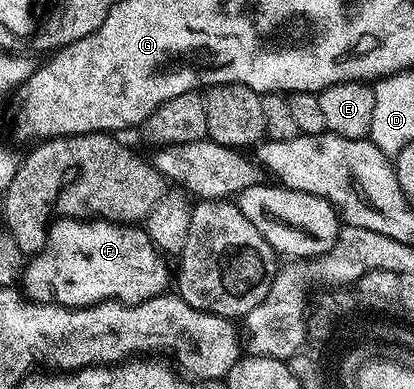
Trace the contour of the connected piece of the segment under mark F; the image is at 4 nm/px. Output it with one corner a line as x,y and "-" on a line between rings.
66,215
49,226
46,246
25,262
20,274
20,289
29,300
53,303
65,309
83,309
99,305
102,301
120,301
124,305
139,305
153,297
161,297
172,285
172,269
166,266
167,258
145,231
134,223
122,224
105,219
77,221

